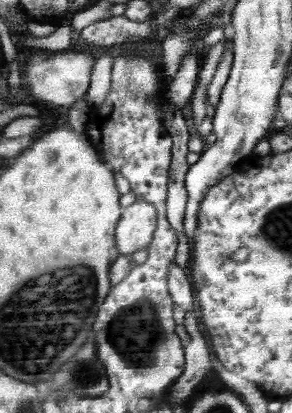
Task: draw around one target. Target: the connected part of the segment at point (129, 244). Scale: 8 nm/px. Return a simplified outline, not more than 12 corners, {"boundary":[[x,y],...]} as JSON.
{"boundary":[[141,199],[116,225],[116,246],[129,256],[151,245],[159,219]]}

